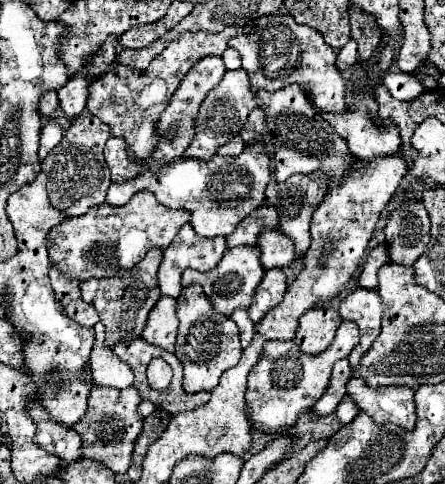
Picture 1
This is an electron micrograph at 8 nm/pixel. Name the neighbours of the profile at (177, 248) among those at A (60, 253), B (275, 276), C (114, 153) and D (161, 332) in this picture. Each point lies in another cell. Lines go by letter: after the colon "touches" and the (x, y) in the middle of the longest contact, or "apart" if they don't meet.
A: touches (176, 234)
B: apart
C: apart
D: touches (169, 296)

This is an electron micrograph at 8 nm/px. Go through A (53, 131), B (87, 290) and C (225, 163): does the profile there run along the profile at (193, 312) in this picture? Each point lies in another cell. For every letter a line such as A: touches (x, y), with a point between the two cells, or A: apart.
A: apart
B: apart
C: apart

